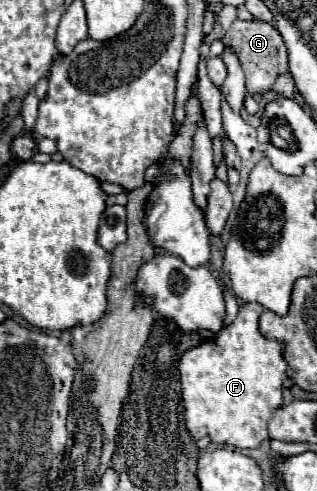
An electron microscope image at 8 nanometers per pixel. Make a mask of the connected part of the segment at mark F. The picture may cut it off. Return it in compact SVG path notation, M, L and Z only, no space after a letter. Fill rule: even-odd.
M244 303L230 327L182 355L178 371L186 427L194 439L210 435L214 443L228 443L238 449L254 449L268 439L268 421L282 405L286 361L282 359L282 345L260 335L258 319L262 313L260 303Z

